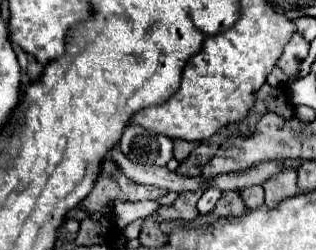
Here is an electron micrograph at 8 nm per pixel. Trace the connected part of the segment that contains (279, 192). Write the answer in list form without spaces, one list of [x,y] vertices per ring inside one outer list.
[[[282,167],[276,177],[270,177],[270,179],[262,185],[262,187],[264,187],[264,193],[266,193],[266,205],[272,207],[272,205],[276,205],[278,201],[296,195],[296,193],[298,193],[296,181],[298,181],[296,169],[294,169],[294,167]]]

